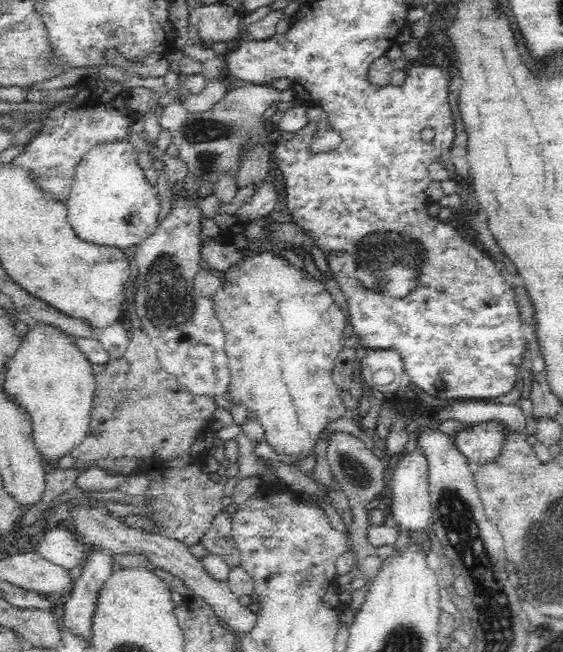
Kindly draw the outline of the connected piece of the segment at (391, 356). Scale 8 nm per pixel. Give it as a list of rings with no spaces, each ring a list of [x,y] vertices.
[[[367,349],[360,353],[359,361],[360,373],[370,390],[378,390],[389,399],[400,394],[398,383],[405,370],[396,349]]]

